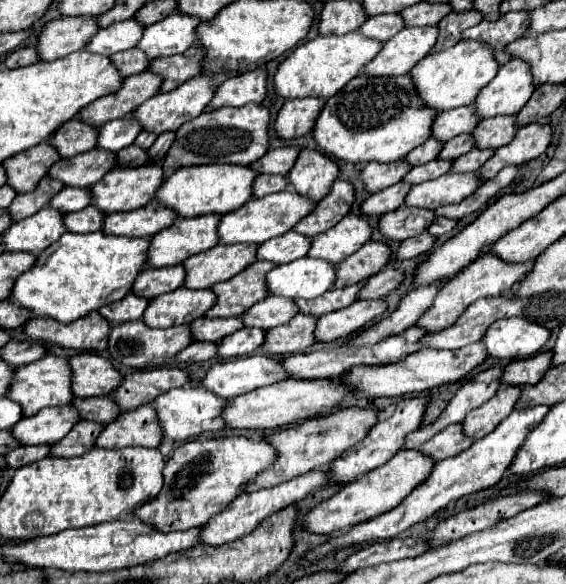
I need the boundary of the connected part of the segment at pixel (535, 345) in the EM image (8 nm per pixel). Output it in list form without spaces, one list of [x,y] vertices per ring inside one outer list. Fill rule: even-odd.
[[[522,317],[498,319],[486,331],[482,343],[492,357],[500,359],[524,359],[540,353],[550,339],[550,331],[538,323]]]

